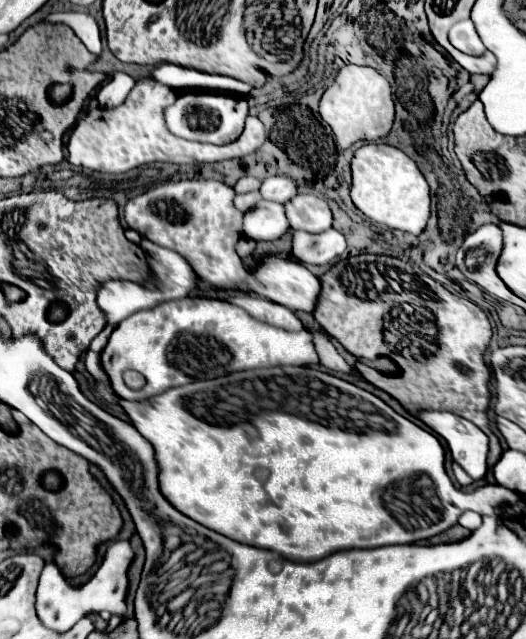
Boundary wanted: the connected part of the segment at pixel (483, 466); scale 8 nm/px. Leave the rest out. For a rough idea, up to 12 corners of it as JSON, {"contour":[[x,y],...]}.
{"contour":[[442,411],[420,421],[442,437],[474,480],[487,473],[488,437]]}

